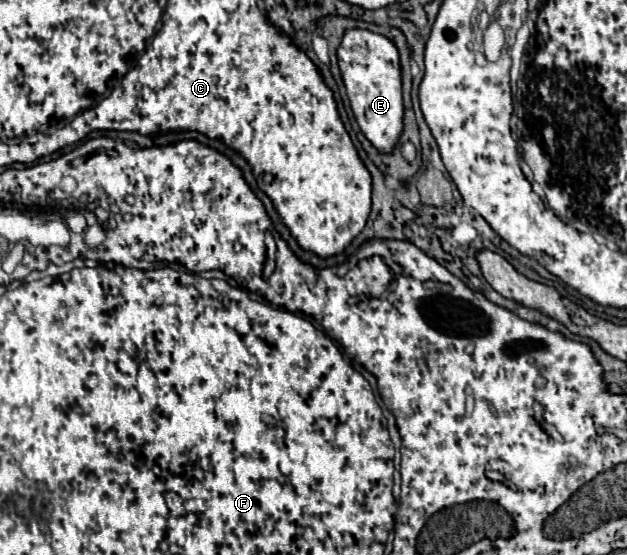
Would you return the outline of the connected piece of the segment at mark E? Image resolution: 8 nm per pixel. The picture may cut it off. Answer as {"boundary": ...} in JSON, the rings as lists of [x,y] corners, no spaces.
{"boundary":[[[348,30],[344,34],[342,48],[337,52],[337,58],[352,112],[364,136],[376,148],[388,152],[396,144],[398,134],[402,132],[402,110],[404,110],[400,62],[396,46],[380,34],[368,30]]]}

